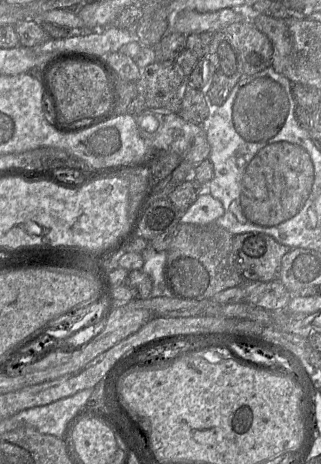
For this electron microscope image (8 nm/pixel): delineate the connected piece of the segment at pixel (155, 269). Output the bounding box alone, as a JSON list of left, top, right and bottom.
[141,244,172,297]

